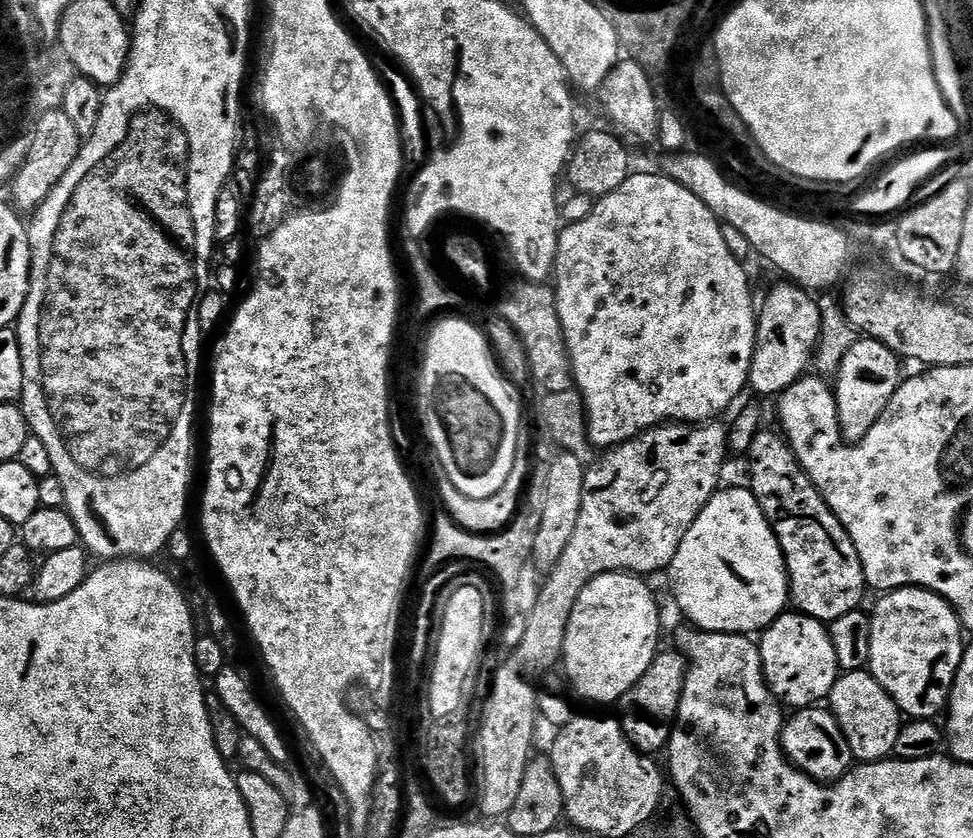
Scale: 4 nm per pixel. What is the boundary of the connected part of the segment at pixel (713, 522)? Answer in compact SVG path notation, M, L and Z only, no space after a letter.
M751 487L726 488L714 493L710 502L706 502L702 514L698 514L694 526L686 530L686 538L682 538L682 546L678 546L678 554L674 554L672 559L672 592L676 595L677 606L688 615L692 623L689 625L699 631L760 634L785 615L789 607L786 562L778 538L766 514L762 514L762 506L758 506Z

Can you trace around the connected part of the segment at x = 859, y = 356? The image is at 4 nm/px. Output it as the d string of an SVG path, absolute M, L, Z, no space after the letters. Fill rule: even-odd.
M861 337L850 346L838 374L834 379L836 393L836 415L840 426L841 439L845 443L861 441L874 422L881 417L890 398L902 383L900 376L901 359L895 352L888 350L885 344L868 337Z

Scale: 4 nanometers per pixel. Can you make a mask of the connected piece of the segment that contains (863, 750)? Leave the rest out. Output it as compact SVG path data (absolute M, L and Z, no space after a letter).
M844 672L836 679L827 703L857 761L886 760L893 755L894 742L898 742L902 727L902 713L894 698L882 690L871 672Z

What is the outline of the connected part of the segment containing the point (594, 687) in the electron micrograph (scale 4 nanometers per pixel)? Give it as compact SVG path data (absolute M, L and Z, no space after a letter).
M607 572L578 594L566 626L562 657L563 675L575 695L592 704L615 705L646 674L661 647L660 608L648 583L630 572Z

